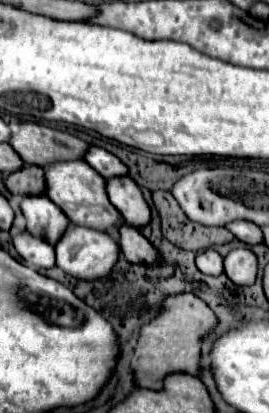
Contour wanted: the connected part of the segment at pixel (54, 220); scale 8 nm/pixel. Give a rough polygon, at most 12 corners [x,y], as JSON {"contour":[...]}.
{"contour":[[44,194],[24,196],[28,232],[56,244],[66,214]]}

